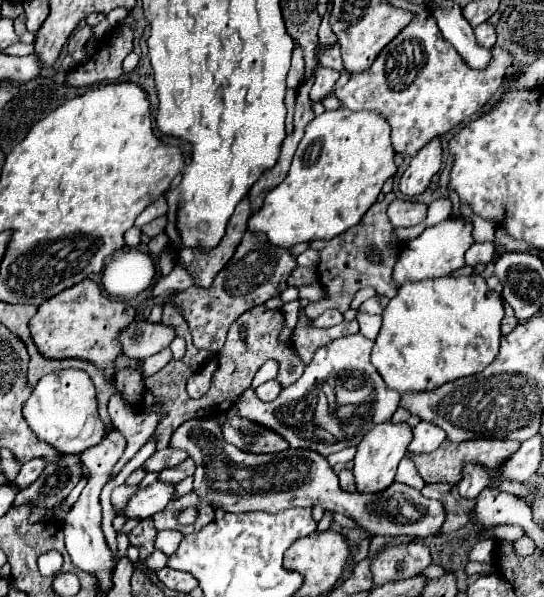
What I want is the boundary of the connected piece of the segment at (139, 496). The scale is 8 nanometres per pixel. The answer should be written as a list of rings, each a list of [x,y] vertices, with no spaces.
[[[155,481],[147,487],[141,487],[131,499],[129,505],[125,509],[125,517],[151,517],[155,513],[159,513],[161,509],[165,509],[165,505],[169,505],[169,501],[173,501],[175,495],[175,485],[171,483],[163,483],[163,481]]]

